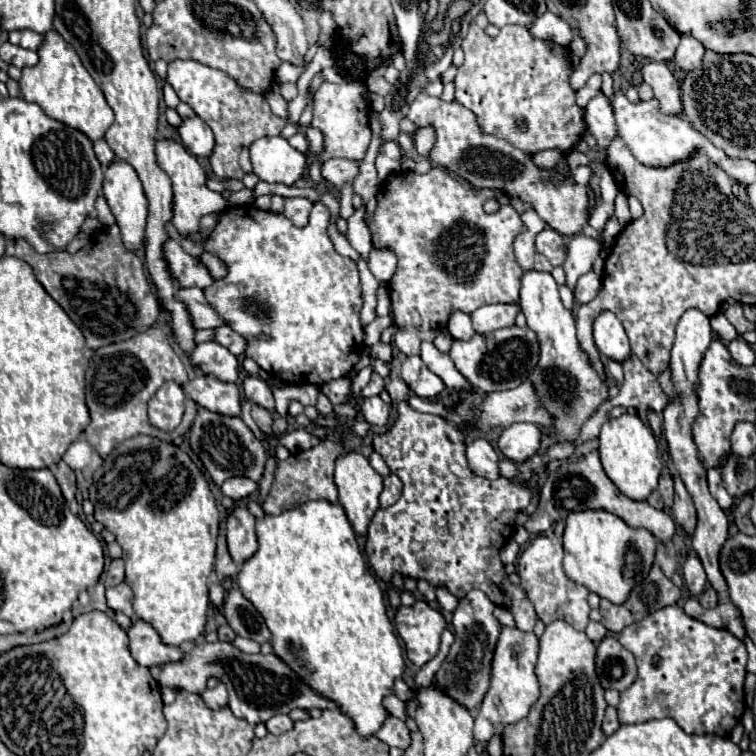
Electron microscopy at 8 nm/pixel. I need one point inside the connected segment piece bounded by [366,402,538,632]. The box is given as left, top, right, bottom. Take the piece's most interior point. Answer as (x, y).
(448, 527)

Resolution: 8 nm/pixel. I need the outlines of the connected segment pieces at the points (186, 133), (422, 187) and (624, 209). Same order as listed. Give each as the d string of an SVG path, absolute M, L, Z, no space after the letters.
M184 118L178 126L178 134L182 138L182 144L196 156L210 156L214 148L214 134L210 132L210 126L198 118Z
M434 166L434 168L432 168L430 172L426 172L426 174L402 172L402 174L398 174L396 178L392 178L390 182L382 184L380 190L378 190L378 194L376 194L376 210L374 210L374 214L370 216L370 220L368 220L368 228L370 228L370 232L372 232L372 246L374 246L374 248L388 248L388 250L392 250L392 252L396 254L396 258L398 258L396 272L394 272L392 280L388 282L388 292L390 292L394 316L398 316L396 324L404 326L404 330L394 336L394 344L396 344L398 350L404 352L404 354L418 354L418 344L420 344L420 340L432 340L432 338L434 338L434 332L432 332L432 330L434 330L436 326L444 326L444 322L448 320L448 314L450 314L452 310L462 310L462 312L466 312L466 314L472 314L472 312L474 312L476 308L480 308L482 304L496 304L496 302L506 302L506 300L516 300L516 298L518 298L518 292L520 292L520 286L522 286L522 274L524 274L524 272L522 272L522 268L518 268L518 264L516 264L516 260L514 260L512 244L514 244L514 240L516 240L518 234L526 232L526 224L522 222L520 214L516 212L516 208L514 208L512 204L502 204L498 212L486 214L486 212L482 210L482 200L478 198L478 194L476 194L472 188L464 186L462 182L458 182L456 178L452 178L450 172L444 170L442 166Z
M618 192L618 196L616 196L616 218L620 220L622 226L626 226L632 220L630 212L628 212L628 198L624 192Z

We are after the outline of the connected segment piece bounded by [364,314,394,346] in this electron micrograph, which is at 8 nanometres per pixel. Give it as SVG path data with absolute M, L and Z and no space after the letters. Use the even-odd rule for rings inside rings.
M386 314L386 316L380 316L376 318L374 322L371 322L364 328L364 344L366 346L372 346L380 342L382 330L388 328L390 324L394 324L394 316Z

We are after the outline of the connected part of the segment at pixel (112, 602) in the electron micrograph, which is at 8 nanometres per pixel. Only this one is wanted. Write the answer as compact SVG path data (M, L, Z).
M118 584L118 586L112 586L106 590L106 600L108 600L108 606L114 610L114 612L124 612L126 616L134 616L134 610L132 610L132 590L128 584Z

